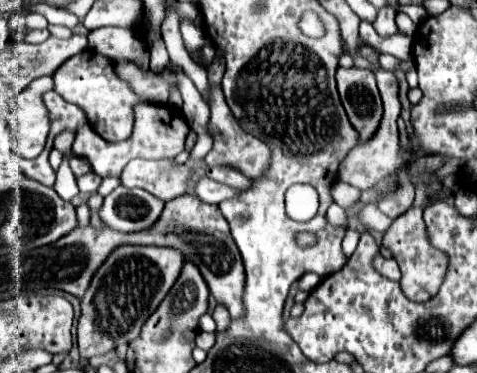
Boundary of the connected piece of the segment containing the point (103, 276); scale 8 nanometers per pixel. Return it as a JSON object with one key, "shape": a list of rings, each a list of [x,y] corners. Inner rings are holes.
{"shape":[[[121,245],[113,249],[107,261],[95,271],[87,293],[81,299],[81,317],[77,325],[77,345],[81,355],[105,355],[119,343],[129,343],[141,333],[143,323],[163,301],[177,281],[183,265],[179,249],[151,245]]]}

